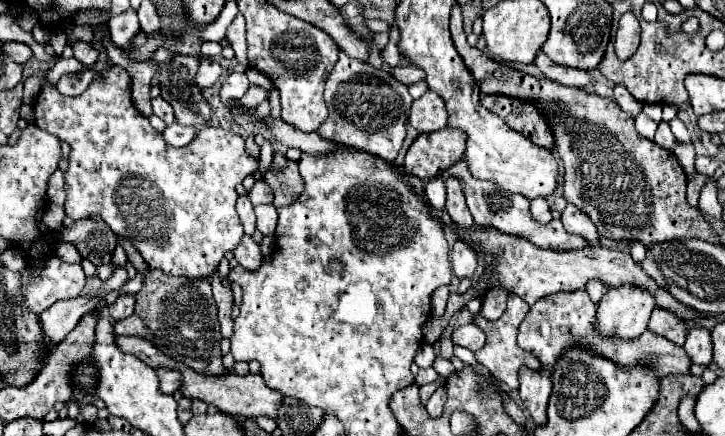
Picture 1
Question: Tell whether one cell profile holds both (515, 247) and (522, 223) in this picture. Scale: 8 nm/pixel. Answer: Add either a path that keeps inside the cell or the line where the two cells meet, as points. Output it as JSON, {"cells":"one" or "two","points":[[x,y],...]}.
{"cells":"two","points":[[494,229],[498,229],[501,233],[507,235],[525,238],[528,242],[540,248],[549,248],[550,250],[566,251],[588,246]]}

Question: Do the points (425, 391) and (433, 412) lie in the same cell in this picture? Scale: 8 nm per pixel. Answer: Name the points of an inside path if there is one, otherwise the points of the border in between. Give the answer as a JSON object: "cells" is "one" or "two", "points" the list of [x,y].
{"cells":"two","points":[[424,408],[432,394],[440,386],[446,386]]}

